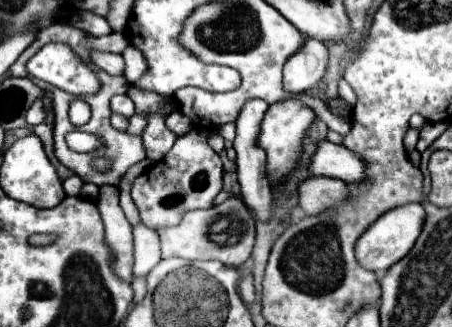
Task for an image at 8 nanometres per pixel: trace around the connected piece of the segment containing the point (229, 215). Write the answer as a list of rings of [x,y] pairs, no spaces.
[[[230,197],[222,205],[184,213],[184,217],[178,225],[160,229],[158,235],[160,235],[160,243],[162,243],[162,257],[182,257],[188,261],[216,259],[224,265],[240,267],[246,263],[246,259],[252,253],[256,227],[254,227],[254,219],[252,219],[246,203],[240,197]]]

